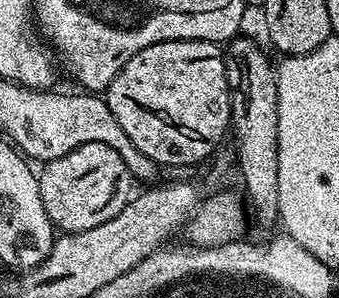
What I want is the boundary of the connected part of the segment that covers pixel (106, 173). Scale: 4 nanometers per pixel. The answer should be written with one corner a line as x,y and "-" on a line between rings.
82,144
58,160
43,163
38,174
40,195
53,227
66,234
77,234
98,224
106,224
134,197
134,179
126,160
106,144

